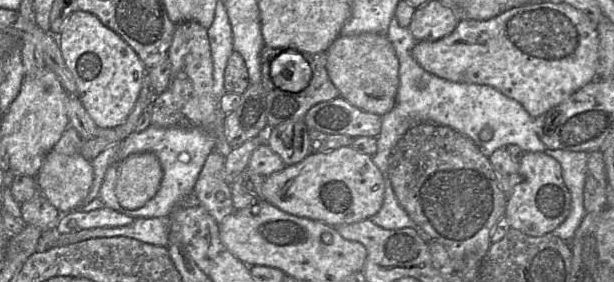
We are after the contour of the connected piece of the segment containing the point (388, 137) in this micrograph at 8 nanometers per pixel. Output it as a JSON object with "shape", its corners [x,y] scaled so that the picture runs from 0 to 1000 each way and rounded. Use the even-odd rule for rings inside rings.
{"shape":[[[643,57],[635,74],[629,128],[638,149],[648,206],[650,305],[645,365],[637,394],[621,415],[621,465],[612,486],[614,539],[606,553],[606,567],[622,613],[627,684],[619,745],[601,777],[627,812],[669,809],[697,862],[705,848],[650,723],[630,606],[632,557],[638,525],[669,450],[686,436],[708,436],[733,450],[765,489],[792,557],[831,511],[844,514],[853,539],[884,539],[889,521],[870,461],[870,418],[840,355],[824,344],[800,305],[739,291],[689,245],[671,191],[673,163],[679,145],[666,99],[653,92]],[[790,454],[803,465],[801,489],[795,500],[785,500],[780,489],[782,465]]]}

